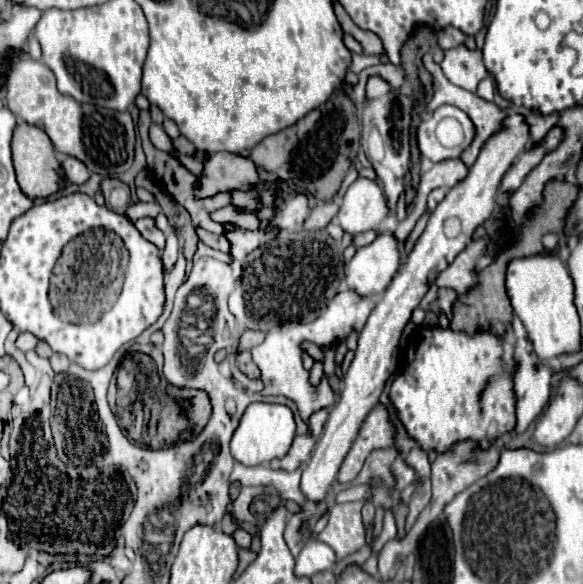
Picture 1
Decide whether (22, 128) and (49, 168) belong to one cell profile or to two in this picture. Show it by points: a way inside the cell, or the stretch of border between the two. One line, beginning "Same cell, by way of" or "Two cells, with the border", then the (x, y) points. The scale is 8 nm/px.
Same cell, by way of (35, 152)

